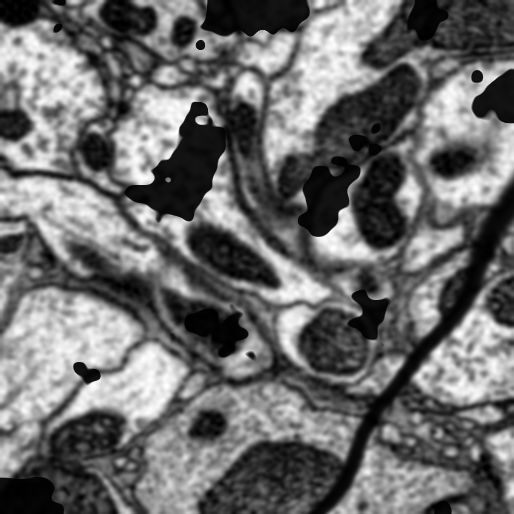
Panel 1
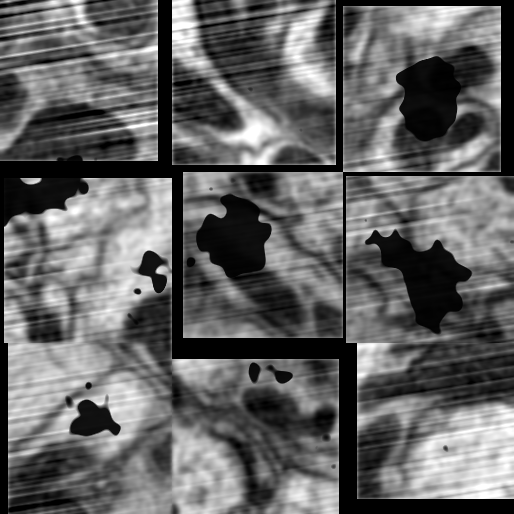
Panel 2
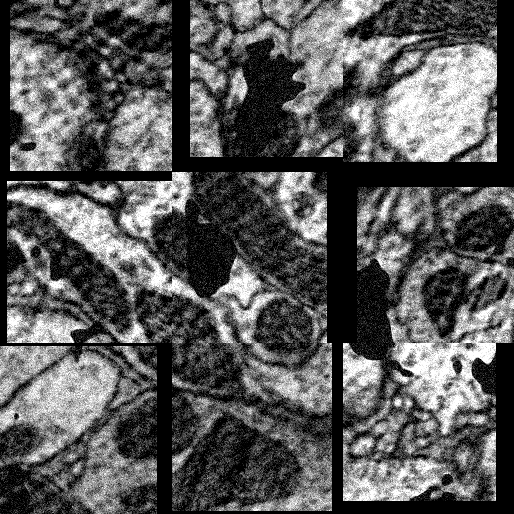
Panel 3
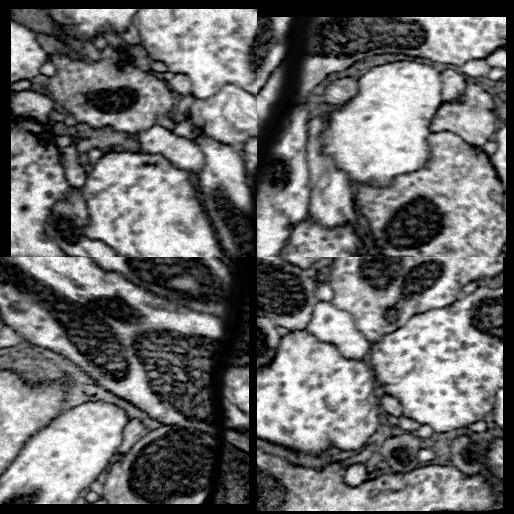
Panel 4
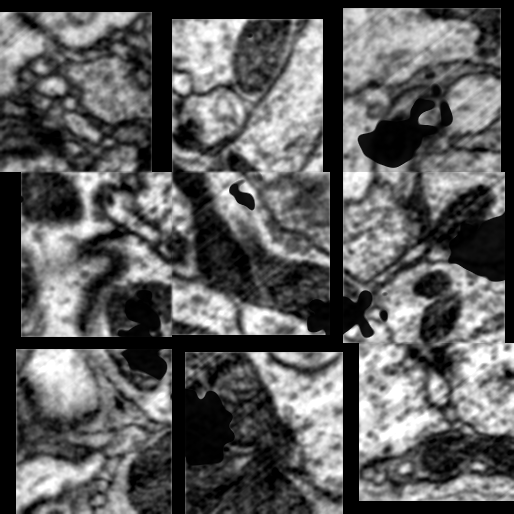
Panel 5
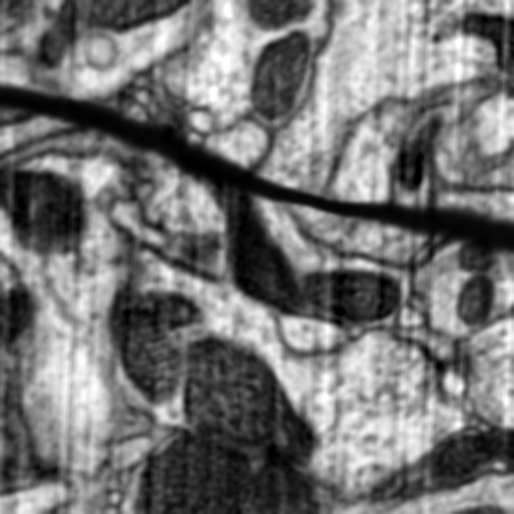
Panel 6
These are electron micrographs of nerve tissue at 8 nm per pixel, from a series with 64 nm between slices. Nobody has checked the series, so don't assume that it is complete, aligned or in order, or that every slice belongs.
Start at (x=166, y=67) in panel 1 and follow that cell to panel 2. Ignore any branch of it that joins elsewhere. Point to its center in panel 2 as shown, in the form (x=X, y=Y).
(x=325, y=463)

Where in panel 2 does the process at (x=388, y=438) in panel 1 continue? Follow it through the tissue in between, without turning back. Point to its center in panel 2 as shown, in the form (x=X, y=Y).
(x=396, y=308)

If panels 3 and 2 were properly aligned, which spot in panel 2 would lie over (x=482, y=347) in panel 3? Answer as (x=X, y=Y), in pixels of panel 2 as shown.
(x=507, y=213)

